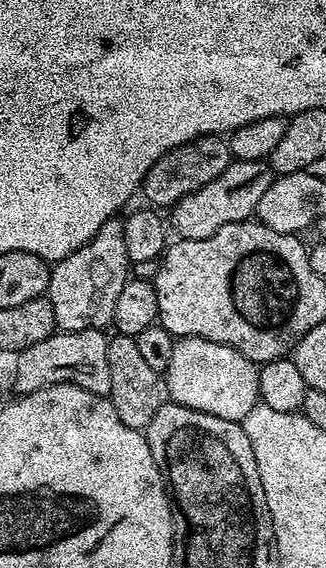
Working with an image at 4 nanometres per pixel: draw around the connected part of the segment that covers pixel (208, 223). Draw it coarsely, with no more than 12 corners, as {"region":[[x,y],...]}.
{"region":[[231,160],[172,206],[173,232],[208,239],[251,220],[275,176],[269,160]]}

